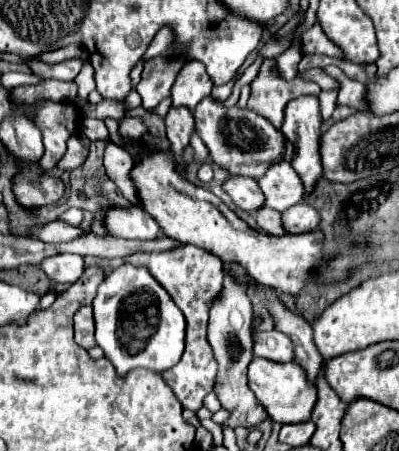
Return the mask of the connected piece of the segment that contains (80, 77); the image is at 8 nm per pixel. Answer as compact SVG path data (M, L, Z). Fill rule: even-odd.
M87 62L83 68L81 68L81 72L77 74L77 78L75 78L75 84L77 84L77 96L81 98L81 100L85 100L87 102L87 96L89 96L89 92L91 90L95 90L95 80L93 80L93 66Z

